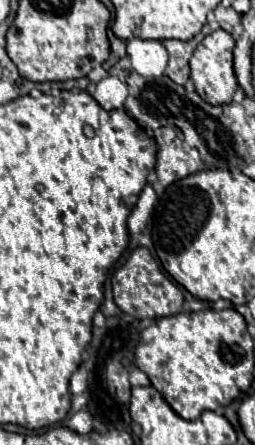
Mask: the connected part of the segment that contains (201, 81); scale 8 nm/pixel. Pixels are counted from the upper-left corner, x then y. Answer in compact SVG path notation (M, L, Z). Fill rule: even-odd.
M215 30L209 36L205 36L205 40L195 48L195 52L189 60L191 80L195 84L197 94L205 102L211 102L213 106L231 102L233 94L237 90L237 80L235 80L235 74L233 74L233 48L235 48L233 36L227 34L225 30Z

